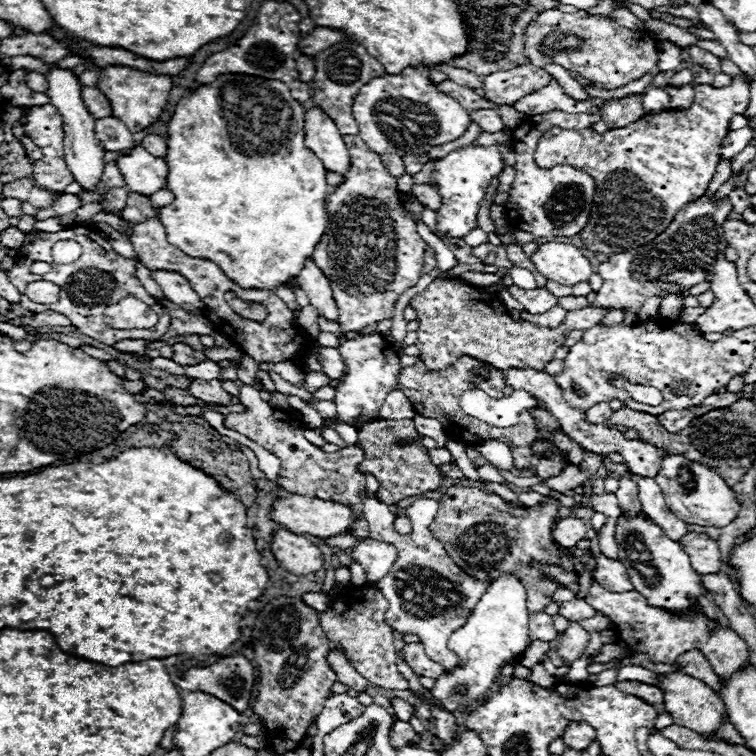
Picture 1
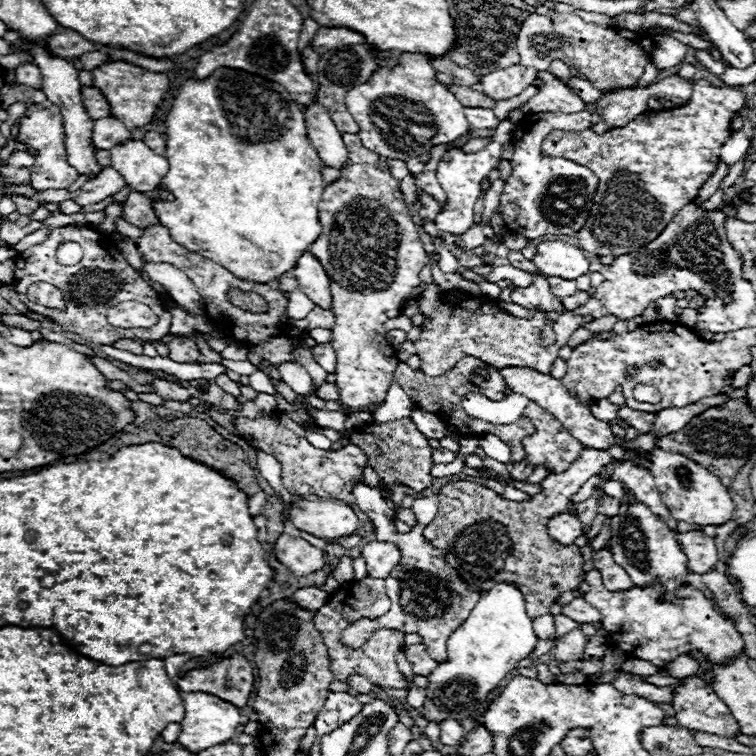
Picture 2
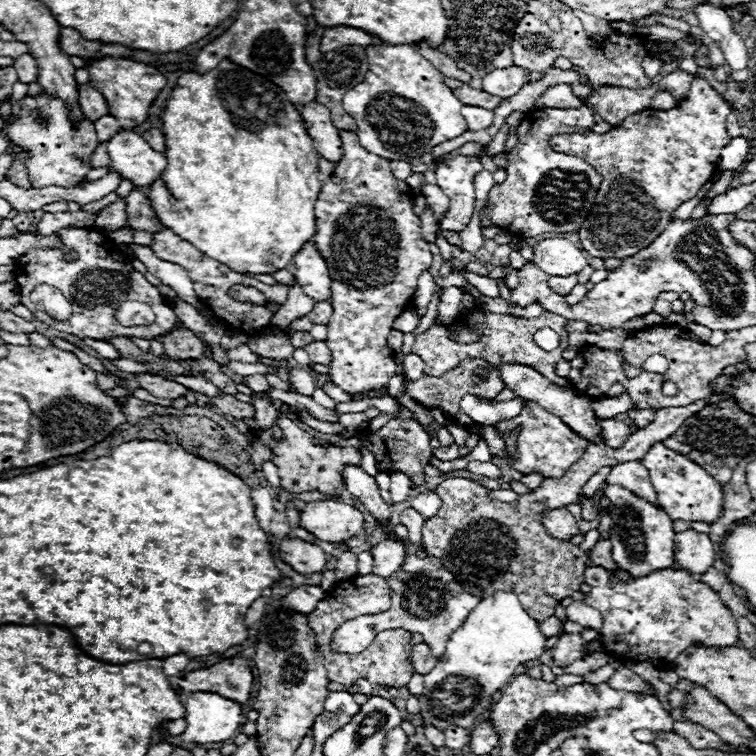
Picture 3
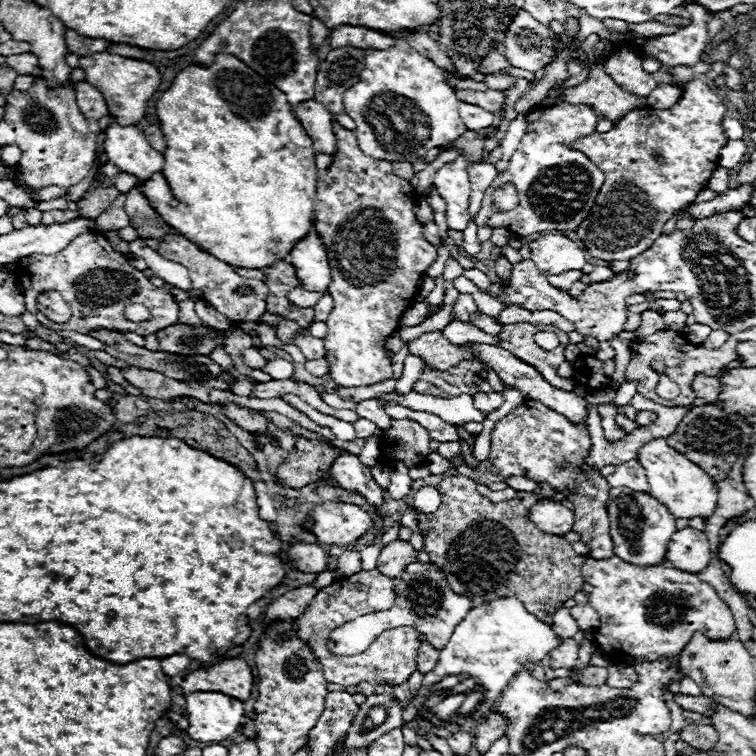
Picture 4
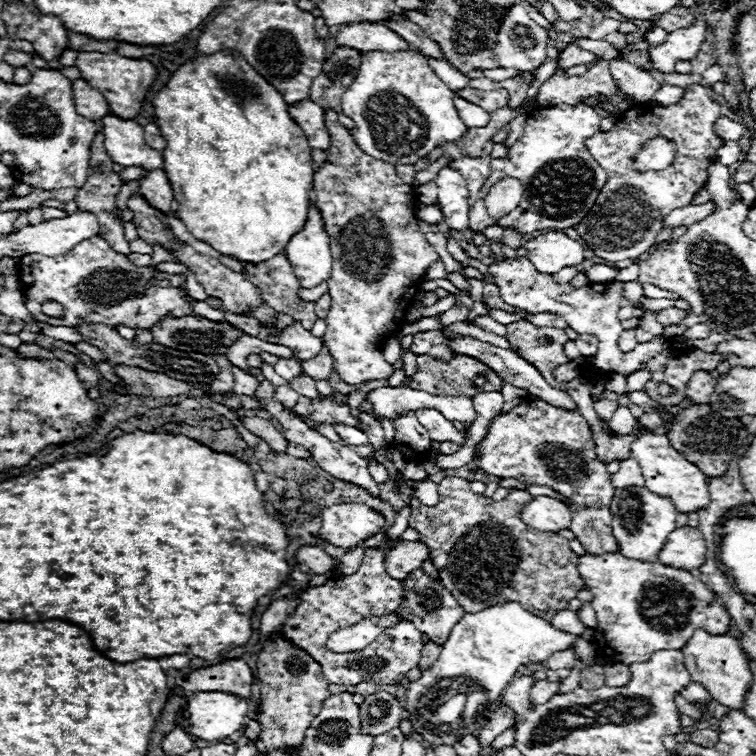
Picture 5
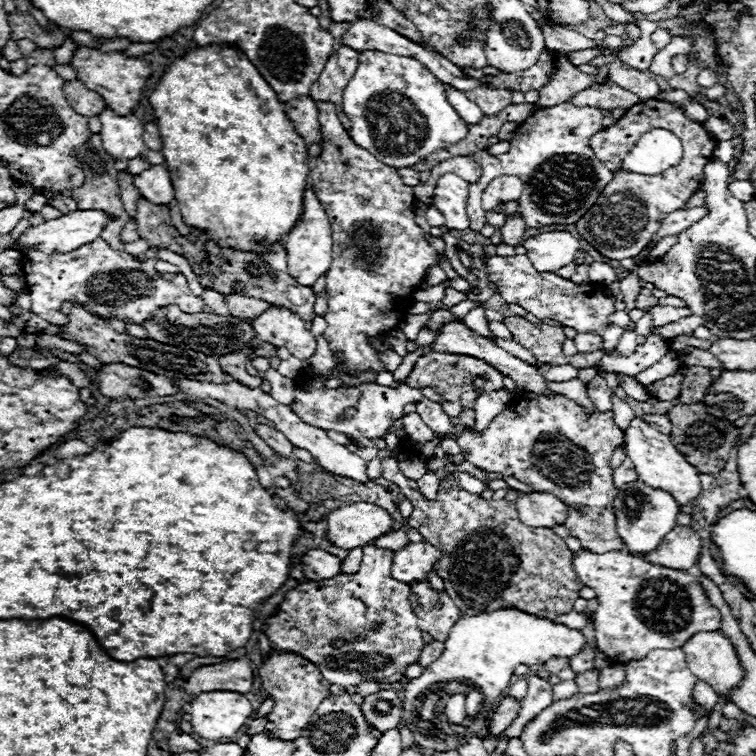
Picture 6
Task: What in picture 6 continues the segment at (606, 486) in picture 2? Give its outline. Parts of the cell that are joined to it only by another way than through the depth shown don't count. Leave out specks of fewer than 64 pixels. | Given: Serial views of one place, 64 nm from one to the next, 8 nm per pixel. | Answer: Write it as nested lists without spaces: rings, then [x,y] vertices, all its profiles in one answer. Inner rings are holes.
[[[632,482],[618,492],[614,512],[616,512],[616,532],[624,540],[628,552],[634,556],[644,556],[656,550],[660,540],[664,540],[664,536],[676,526],[676,516],[680,508],[668,492],[652,490],[644,482]]]

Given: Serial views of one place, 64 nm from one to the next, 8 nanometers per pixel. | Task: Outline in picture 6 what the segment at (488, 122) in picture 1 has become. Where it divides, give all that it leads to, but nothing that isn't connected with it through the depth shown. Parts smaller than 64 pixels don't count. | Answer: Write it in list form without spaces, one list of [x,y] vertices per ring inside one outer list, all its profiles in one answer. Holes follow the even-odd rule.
[[[448,86],[446,96],[448,96],[452,108],[456,108],[458,116],[460,116],[468,126],[470,126],[470,124],[478,124],[478,122],[484,118],[484,112],[478,108],[478,104],[470,102],[462,92],[458,92],[458,90],[454,90],[454,88]]]

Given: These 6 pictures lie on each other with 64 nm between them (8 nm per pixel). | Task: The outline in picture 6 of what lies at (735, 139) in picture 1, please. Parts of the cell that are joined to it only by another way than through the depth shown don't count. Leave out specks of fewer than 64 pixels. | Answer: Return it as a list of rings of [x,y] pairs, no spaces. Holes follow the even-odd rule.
[[[720,140],[718,148],[714,150],[714,160],[720,160],[724,164],[728,164],[732,158],[736,158],[736,146],[730,140]]]

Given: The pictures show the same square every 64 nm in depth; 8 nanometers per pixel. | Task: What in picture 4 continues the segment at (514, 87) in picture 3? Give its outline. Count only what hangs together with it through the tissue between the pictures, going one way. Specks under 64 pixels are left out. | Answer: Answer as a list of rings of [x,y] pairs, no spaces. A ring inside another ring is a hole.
[[[494,72],[494,74],[486,74],[484,76],[484,82],[488,86],[488,90],[500,90],[500,92],[506,92],[518,78],[514,76],[508,76],[508,74],[502,74],[502,72]]]

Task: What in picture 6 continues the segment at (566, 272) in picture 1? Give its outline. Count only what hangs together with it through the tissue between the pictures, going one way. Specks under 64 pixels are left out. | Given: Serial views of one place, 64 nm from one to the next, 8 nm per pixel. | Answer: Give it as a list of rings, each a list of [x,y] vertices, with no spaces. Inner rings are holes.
[[[544,232],[528,238],[522,246],[538,272],[558,272],[562,266],[574,262],[580,250],[578,238],[570,232]]]

